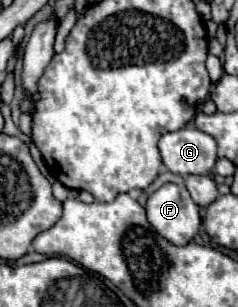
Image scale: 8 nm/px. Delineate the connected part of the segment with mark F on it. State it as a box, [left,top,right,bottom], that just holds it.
[146,183,200,245]

